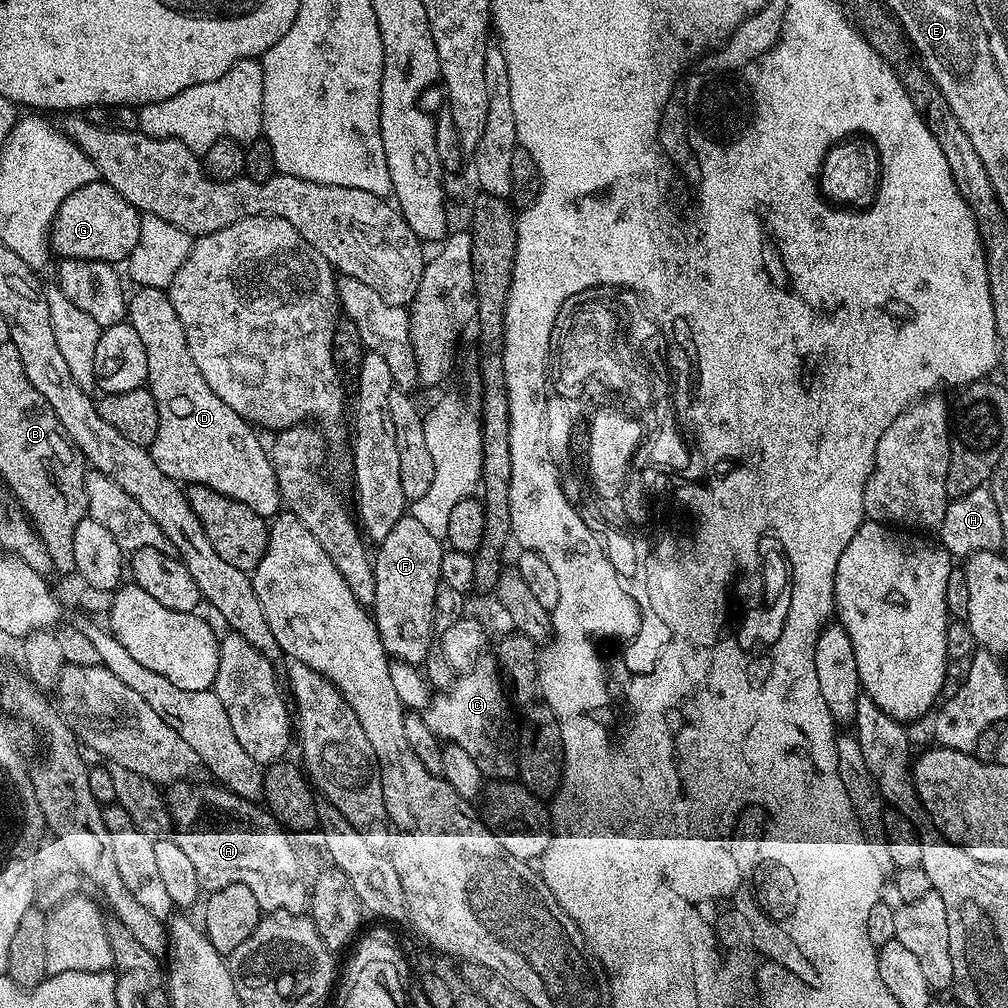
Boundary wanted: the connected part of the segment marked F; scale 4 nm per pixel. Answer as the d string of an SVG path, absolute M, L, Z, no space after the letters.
M406 514L394 524L386 538L379 541L377 548L379 550L375 552L373 559L375 594L372 599L372 616L382 638L384 650L397 661L413 666L421 665L430 650L431 640L432 643L434 640L434 608L437 586L441 582L443 543L427 533L427 529L416 518Z

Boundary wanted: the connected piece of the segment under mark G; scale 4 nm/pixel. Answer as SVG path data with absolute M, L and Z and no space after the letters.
M95 182L74 190L57 210L53 218L48 242L57 257L66 260L127 261L140 233L141 213L118 190L109 184Z

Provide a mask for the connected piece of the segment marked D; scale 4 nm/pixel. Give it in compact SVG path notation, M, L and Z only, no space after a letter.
M137 287L135 291L136 293L133 296L131 293L126 300L126 320L127 323L132 325L132 329L136 331L138 338L142 338L142 346L146 346L146 366L148 367L146 387L151 392L154 402L158 406L158 434L154 438L154 442L150 445L154 462L158 462L158 470L162 470L162 474L166 474L170 479L183 482L185 485L205 484L206 486L210 486L210 490L218 490L218 494L222 494L226 498L234 498L238 502L250 506L250 510L254 510L254 514L265 518L275 517L281 511L282 501L280 499L280 491L278 490L278 478L276 477L276 471L272 465L272 458L265 441L263 444L256 437L257 429L249 421L239 416L234 410L230 410L230 406L226 406L226 402L222 402L222 398L218 398L218 394L214 394L214 390L210 390L210 386L206 386L206 378L202 378L202 370L198 370L198 366L194 366L194 358L186 346L186 330L178 318L178 310L174 310L174 306L170 302L167 291L162 288L142 287Z

